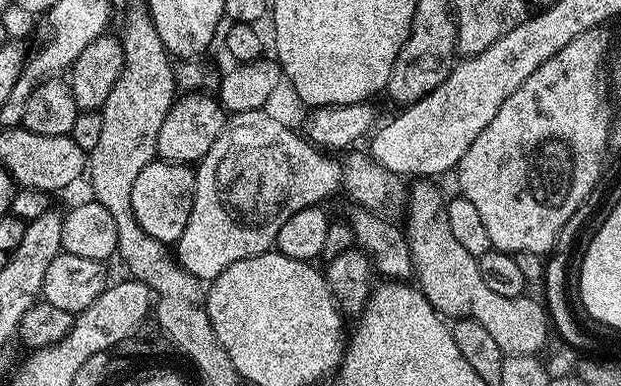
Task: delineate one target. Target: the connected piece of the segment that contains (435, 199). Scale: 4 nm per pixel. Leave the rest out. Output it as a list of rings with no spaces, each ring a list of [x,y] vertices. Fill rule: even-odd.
[[[419,181],[416,187],[409,191],[409,215],[411,211],[411,224],[406,224],[405,234],[407,244],[411,250],[411,256],[415,262],[413,279],[423,296],[433,305],[440,315],[448,320],[473,318],[489,331],[490,336],[497,341],[504,356],[508,355],[533,355],[538,356],[543,342],[547,339],[547,327],[549,331],[549,315],[544,304],[535,299],[527,299],[526,294],[517,297],[501,297],[501,293],[493,293],[485,280],[481,278],[479,260],[473,253],[468,253],[462,245],[453,237],[453,229],[449,226],[449,213],[447,212],[447,199],[437,188],[434,182]]]

